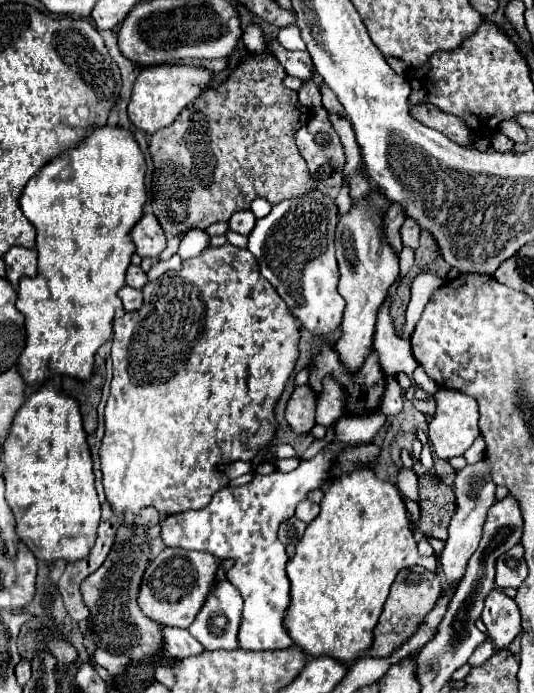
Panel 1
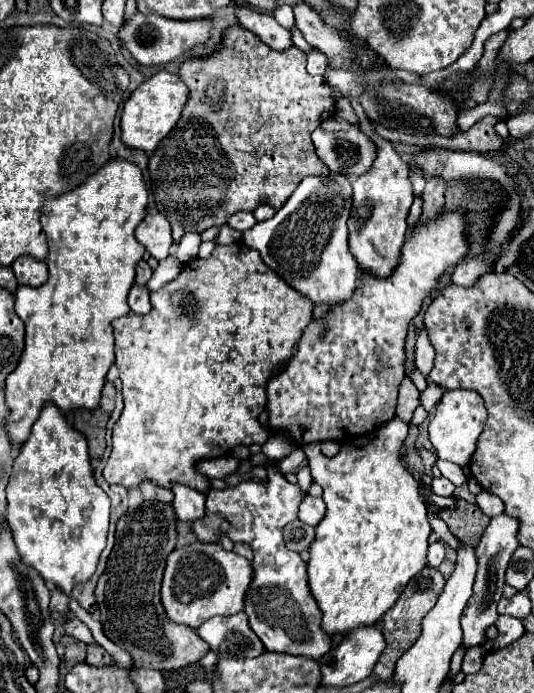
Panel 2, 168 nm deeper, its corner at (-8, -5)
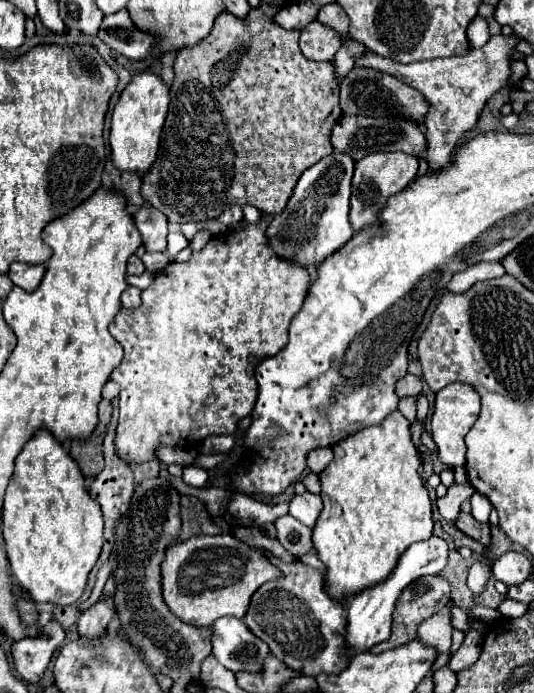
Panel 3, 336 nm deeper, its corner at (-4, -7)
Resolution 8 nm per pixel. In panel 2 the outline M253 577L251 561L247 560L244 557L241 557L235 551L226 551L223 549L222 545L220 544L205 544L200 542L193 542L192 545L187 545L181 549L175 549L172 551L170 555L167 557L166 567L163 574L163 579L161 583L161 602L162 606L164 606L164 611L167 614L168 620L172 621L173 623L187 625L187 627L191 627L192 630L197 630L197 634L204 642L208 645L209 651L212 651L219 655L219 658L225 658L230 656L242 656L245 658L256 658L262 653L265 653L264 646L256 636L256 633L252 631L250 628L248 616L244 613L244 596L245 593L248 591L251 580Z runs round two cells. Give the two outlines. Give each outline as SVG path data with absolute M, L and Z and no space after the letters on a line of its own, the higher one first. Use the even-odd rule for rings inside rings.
M193 542L181 549L175 549L167 557L161 583L161 602L168 620L187 625L192 630L214 616L232 616L244 609L244 596L253 577L251 561L235 551L226 551L220 544Z
M244 610L232 616L214 616L200 625L197 634L219 658L242 656L256 658L265 653L264 646L250 628Z

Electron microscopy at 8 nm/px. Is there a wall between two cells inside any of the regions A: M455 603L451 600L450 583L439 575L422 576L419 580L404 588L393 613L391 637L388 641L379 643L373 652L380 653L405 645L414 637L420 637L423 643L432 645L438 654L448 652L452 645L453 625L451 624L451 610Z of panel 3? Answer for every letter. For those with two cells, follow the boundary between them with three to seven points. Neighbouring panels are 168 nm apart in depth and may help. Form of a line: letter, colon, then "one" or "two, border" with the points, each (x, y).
A: two, border (451, 601), (426, 618), (417, 627), (417, 635)

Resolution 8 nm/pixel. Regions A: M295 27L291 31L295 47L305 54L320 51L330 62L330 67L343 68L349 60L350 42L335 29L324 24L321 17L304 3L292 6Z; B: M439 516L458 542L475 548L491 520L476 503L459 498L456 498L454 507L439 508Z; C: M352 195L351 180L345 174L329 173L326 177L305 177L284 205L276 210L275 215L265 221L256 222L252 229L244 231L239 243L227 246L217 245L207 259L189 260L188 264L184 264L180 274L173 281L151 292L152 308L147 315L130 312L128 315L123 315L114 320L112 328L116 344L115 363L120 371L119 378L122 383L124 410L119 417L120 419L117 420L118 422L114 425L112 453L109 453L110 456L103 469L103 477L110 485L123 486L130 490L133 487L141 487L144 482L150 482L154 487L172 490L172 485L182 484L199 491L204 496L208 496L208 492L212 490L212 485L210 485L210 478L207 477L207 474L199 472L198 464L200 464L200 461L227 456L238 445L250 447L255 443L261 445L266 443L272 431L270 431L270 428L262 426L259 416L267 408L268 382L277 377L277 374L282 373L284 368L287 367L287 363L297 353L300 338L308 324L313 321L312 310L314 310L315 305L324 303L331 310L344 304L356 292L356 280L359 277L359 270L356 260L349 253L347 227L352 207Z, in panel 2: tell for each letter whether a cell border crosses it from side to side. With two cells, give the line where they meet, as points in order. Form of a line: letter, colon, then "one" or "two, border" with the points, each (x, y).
A: two, border (295, 25), (301, 35), (315, 49)
B: one
C: two, border (241, 239), (259, 255), (268, 267), (314, 305)

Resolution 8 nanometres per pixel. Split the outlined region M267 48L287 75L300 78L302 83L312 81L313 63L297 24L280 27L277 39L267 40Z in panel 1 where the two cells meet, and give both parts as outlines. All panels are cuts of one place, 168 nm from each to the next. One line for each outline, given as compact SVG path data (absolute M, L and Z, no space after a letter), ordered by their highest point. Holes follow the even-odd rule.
M297 24L280 27L277 39L280 41L280 45L288 50L307 51L306 43L302 40Z
M278 39L267 40L268 52L280 62L287 75L298 77L302 83L312 81L313 63L310 53L301 50L288 50L280 45Z

